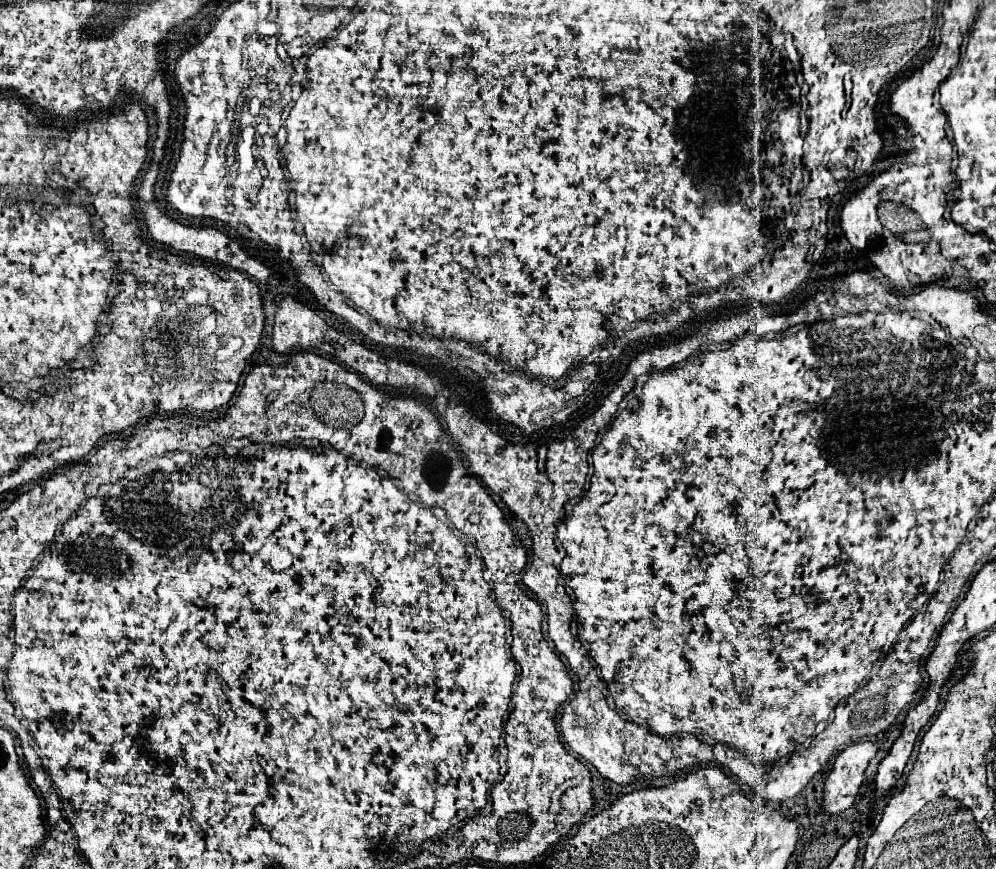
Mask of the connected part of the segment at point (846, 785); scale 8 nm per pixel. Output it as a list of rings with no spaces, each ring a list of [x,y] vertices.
[[[854,743],[848,745],[838,757],[824,785],[824,811],[838,815],[848,809],[858,793],[858,787],[864,781],[864,771],[870,759],[878,753],[876,743]]]

